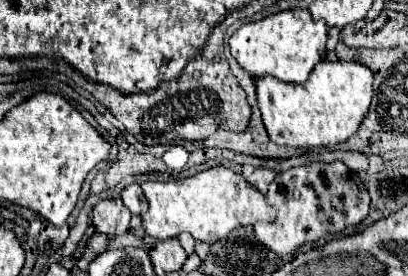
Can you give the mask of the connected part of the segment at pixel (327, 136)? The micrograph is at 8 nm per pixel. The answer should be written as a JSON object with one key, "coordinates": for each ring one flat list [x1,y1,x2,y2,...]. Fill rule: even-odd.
{"coordinates":[[320,61,306,83,282,83,272,75,258,79,258,107,270,139,288,147,332,147,356,133,372,103,374,73,360,63]]}

